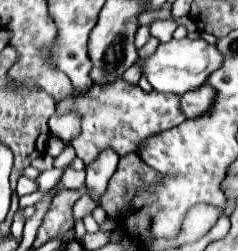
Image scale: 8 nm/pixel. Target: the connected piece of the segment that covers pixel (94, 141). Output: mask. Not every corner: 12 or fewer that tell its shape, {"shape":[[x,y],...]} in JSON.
{"shape":[[126,80],[92,86],[60,102],[78,110],[70,144],[90,166],[184,122],[176,94],[144,92]]}

